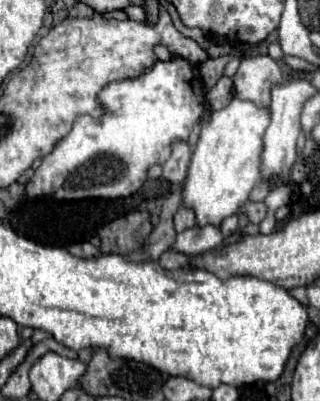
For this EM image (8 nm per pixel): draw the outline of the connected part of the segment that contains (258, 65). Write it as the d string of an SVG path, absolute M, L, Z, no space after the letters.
M268 55L246 57L234 75L234 95L252 101L256 107L270 107L270 93L274 85L282 85L284 73Z

